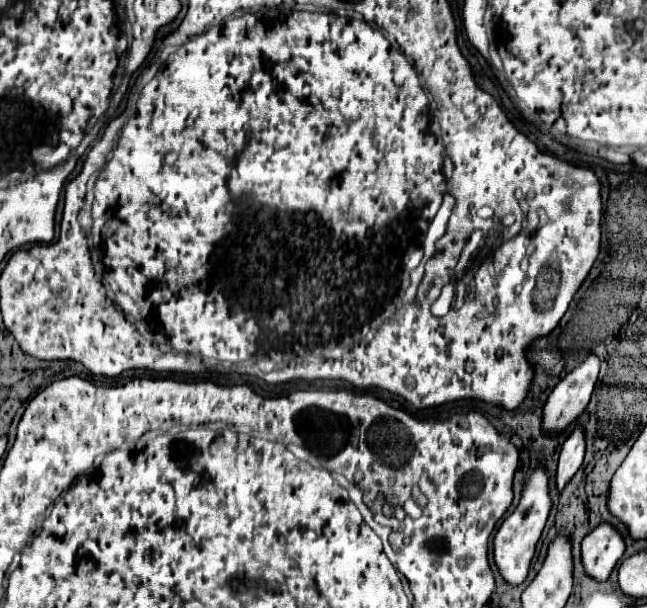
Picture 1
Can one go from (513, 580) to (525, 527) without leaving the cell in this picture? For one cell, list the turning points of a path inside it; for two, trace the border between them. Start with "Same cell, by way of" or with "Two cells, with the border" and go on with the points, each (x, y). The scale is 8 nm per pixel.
Same cell, by way of (511, 565)

